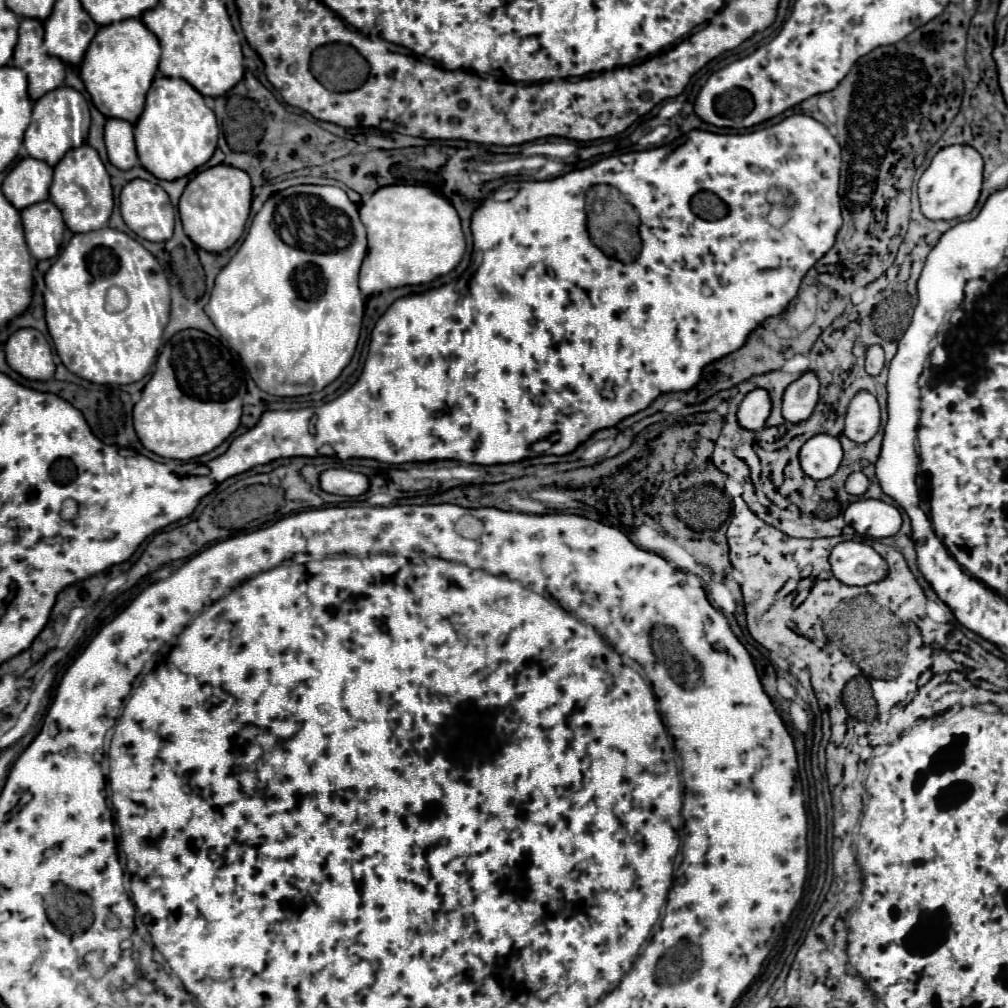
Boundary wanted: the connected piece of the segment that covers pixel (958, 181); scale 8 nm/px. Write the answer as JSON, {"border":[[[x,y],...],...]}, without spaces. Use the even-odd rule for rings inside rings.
{"border":[[[951,145],[941,149],[919,179],[921,213],[927,219],[955,219],[973,211],[983,185],[983,159],[971,145]]]}

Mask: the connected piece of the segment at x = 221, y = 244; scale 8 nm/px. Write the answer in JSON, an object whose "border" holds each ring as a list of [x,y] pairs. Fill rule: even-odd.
{"border":[[[217,165],[195,175],[179,201],[179,215],[185,235],[209,253],[221,253],[233,247],[243,235],[251,211],[251,181],[247,173],[229,165]]]}

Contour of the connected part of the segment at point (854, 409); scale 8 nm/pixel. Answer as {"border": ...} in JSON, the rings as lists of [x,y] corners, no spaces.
{"border":[[[867,391],[857,393],[847,409],[845,435],[855,443],[867,443],[879,431],[879,423],[877,399]]]}

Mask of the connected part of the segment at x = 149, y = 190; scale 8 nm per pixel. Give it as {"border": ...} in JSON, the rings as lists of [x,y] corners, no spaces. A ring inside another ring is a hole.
{"border":[[[133,179],[123,187],[119,199],[121,199],[123,221],[127,223],[127,227],[135,235],[139,235],[147,241],[153,241],[153,243],[161,243],[161,241],[171,239],[173,225],[175,225],[175,211],[169,201],[169,195],[159,185],[143,181],[143,179]]]}

